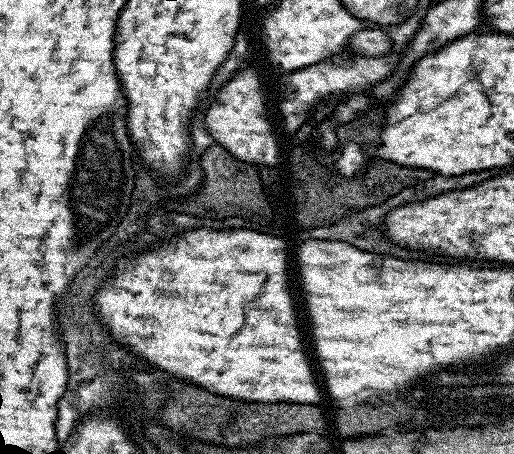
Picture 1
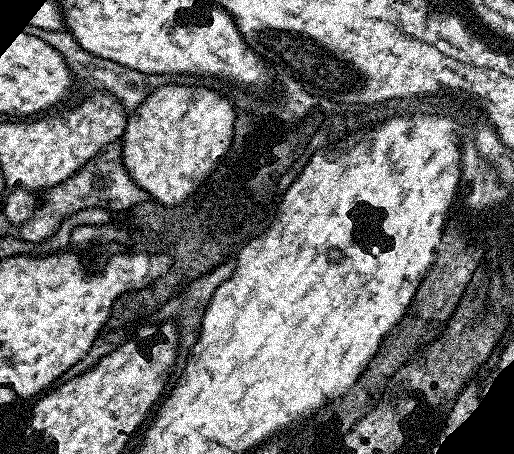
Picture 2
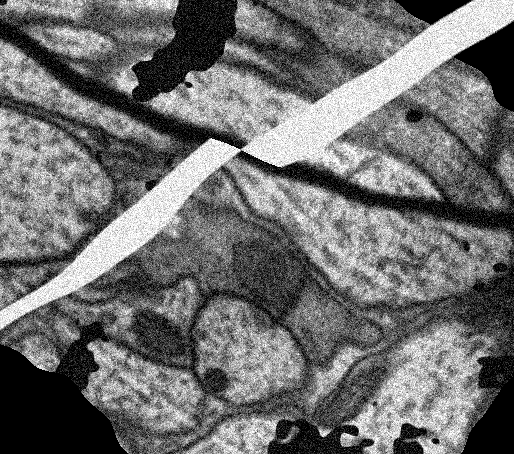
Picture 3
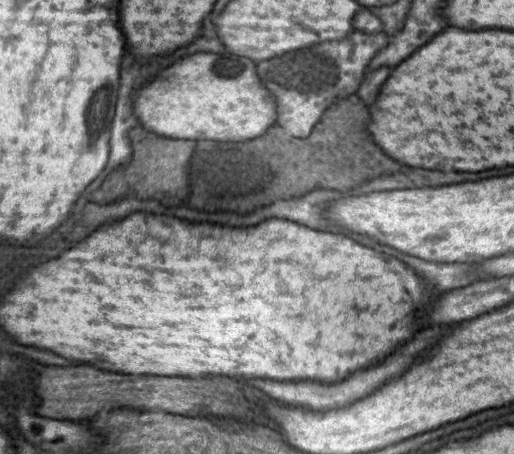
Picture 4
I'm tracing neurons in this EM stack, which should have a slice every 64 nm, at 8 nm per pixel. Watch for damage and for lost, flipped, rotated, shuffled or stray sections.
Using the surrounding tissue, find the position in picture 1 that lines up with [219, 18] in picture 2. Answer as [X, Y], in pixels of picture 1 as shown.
[130, 63]

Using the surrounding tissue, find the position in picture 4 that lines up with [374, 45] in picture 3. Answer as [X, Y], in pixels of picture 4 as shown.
[253, 451]

